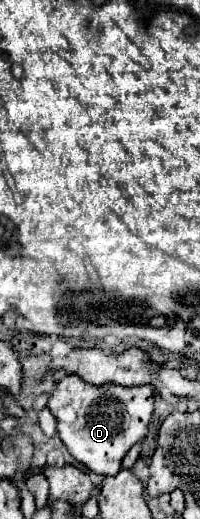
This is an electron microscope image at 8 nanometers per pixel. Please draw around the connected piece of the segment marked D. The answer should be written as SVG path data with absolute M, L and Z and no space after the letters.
M65 376L57 382L47 406L59 420L59 438L69 454L95 474L115 476L129 448L147 436L147 426L153 416L153 394L153 386L149 384L131 388L117 384L91 386L79 376Z

